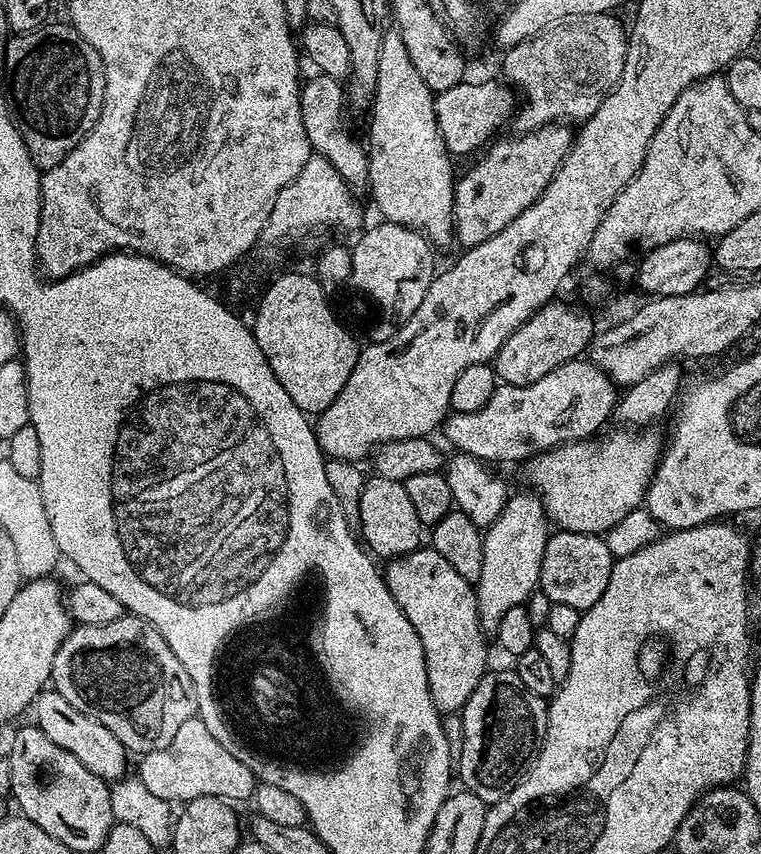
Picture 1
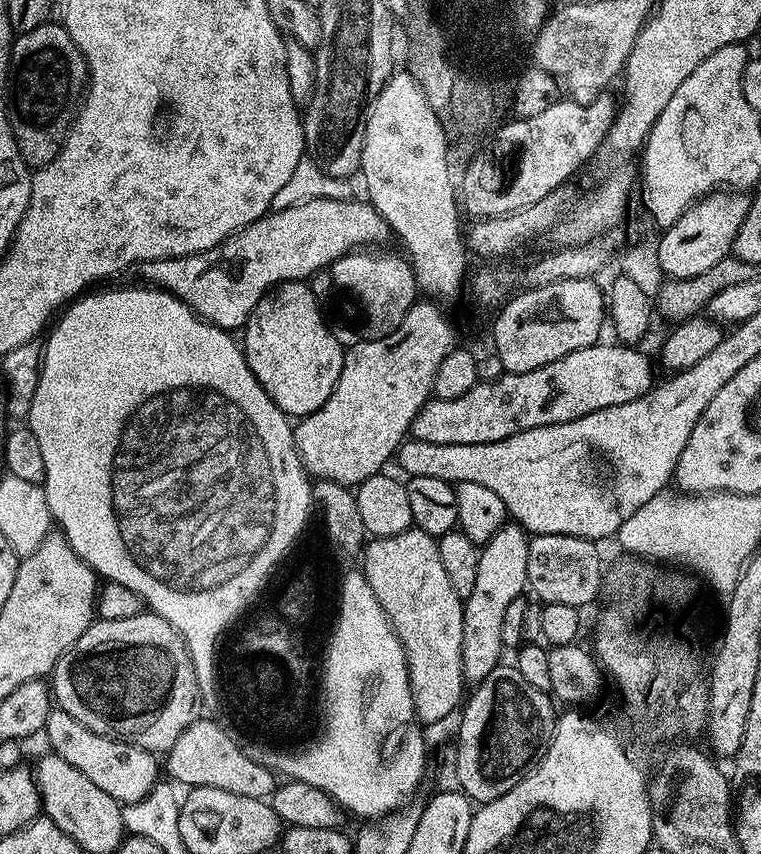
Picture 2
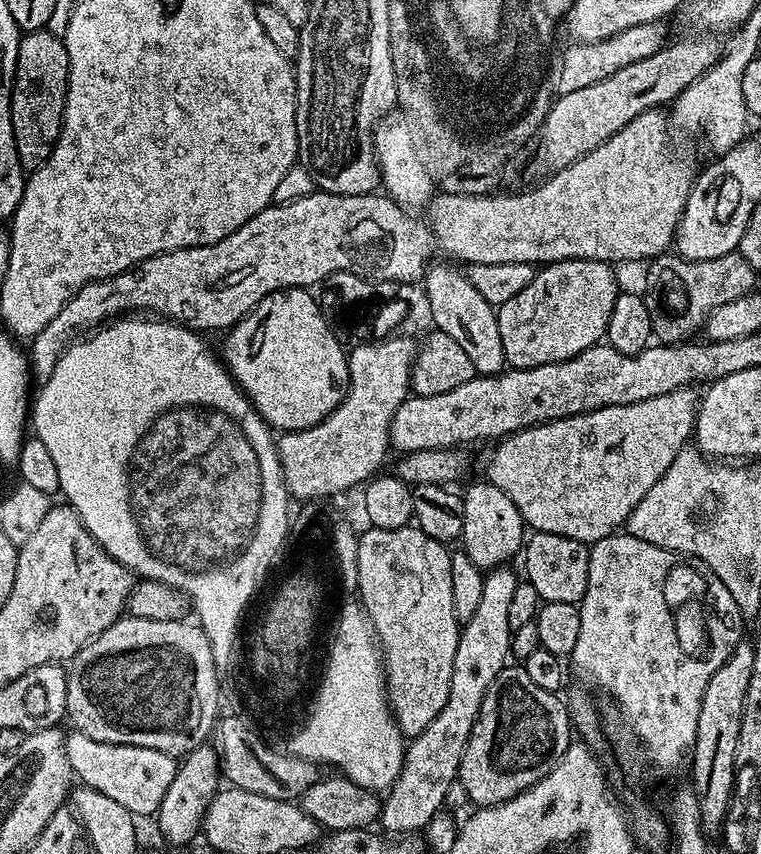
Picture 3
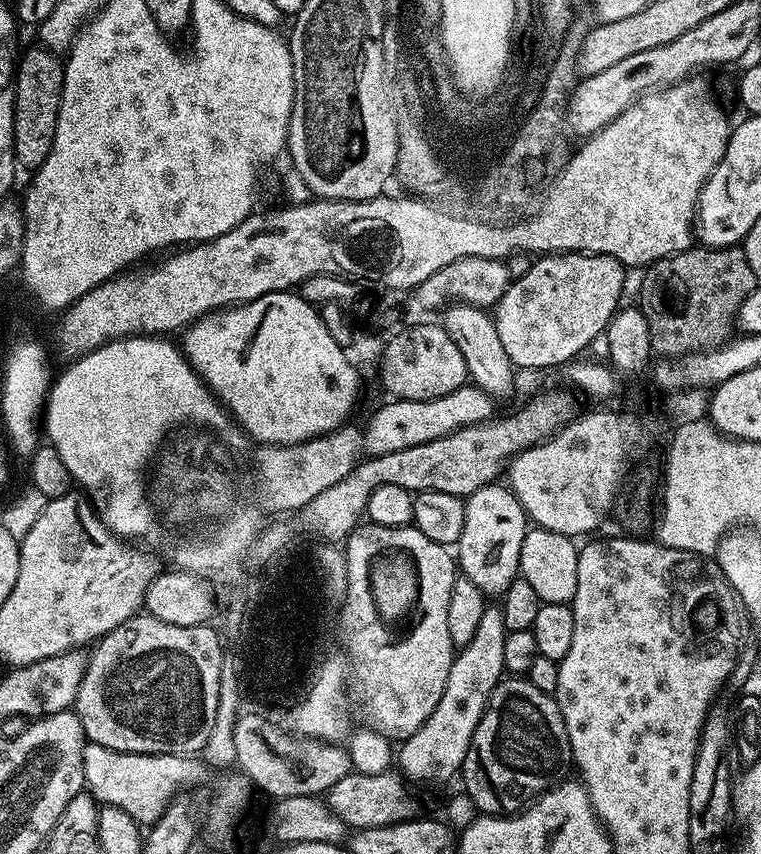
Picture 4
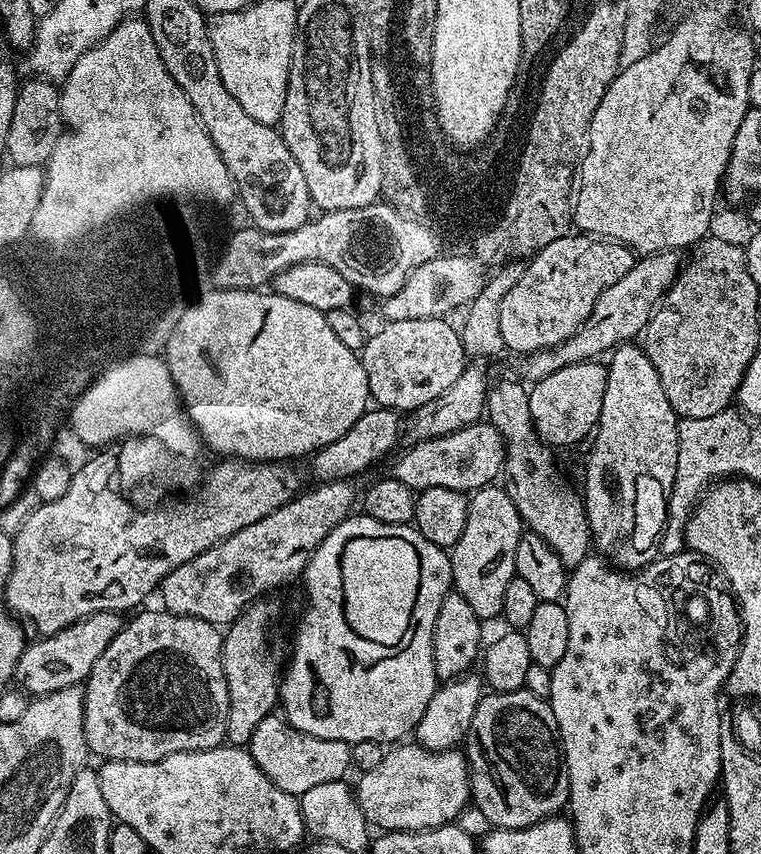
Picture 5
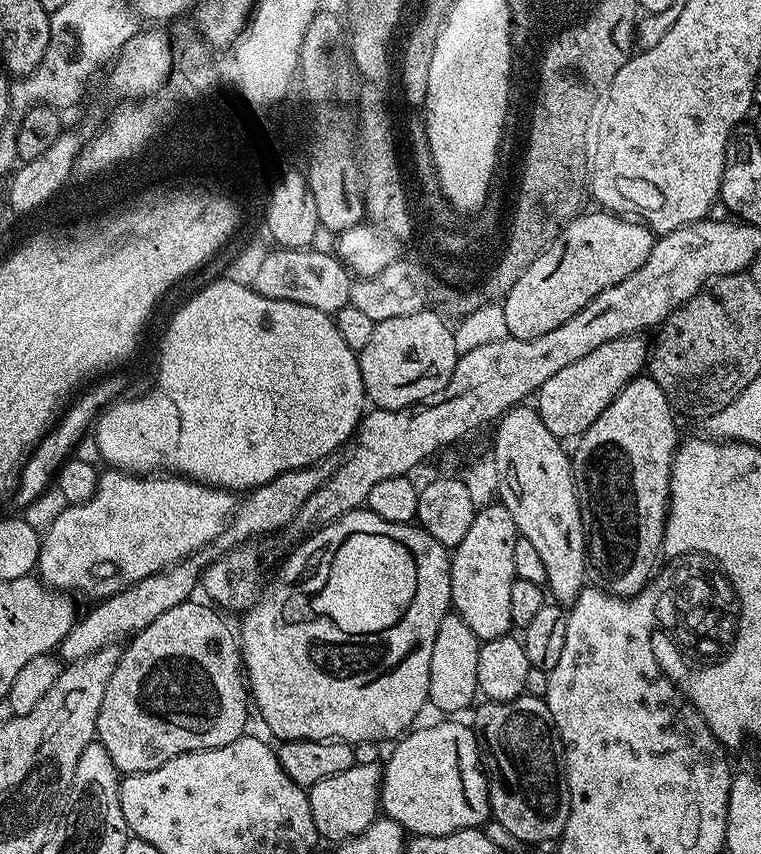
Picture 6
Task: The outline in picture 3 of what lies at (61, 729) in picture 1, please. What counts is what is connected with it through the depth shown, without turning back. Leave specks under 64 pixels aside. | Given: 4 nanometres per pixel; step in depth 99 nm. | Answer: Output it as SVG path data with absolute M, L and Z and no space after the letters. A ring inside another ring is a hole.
M75 730L65 735L64 745L73 777L83 787L98 790L98 794L106 794L106 798L114 798L114 802L126 806L126 810L130 810L137 818L151 817L159 810L159 804L174 780L178 767L177 761L162 750L98 742Z

